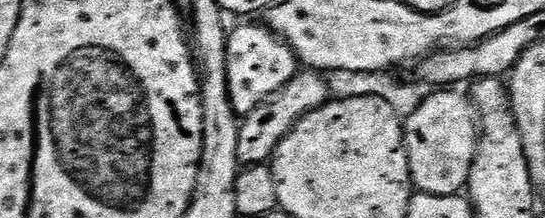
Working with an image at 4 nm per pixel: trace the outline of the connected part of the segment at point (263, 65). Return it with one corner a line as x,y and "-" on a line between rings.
264,24
241,25
229,34
227,43
228,91
239,115
253,113
272,93
279,91
299,72
293,48

